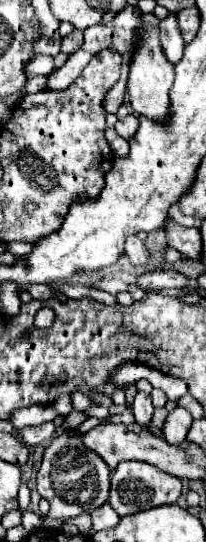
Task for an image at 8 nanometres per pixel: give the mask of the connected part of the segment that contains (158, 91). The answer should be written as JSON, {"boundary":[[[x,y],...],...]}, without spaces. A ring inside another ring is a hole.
{"boundary":[[[144,25],[142,27],[142,43],[138,43],[138,55],[134,55],[134,63],[130,67],[128,77],[128,95],[130,105],[138,115],[144,115],[156,123],[166,123],[170,119],[170,87],[174,83],[174,67],[166,63],[162,55],[162,47],[158,43],[158,27]]]}

